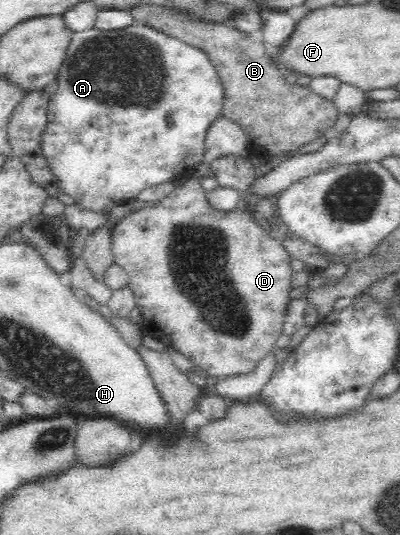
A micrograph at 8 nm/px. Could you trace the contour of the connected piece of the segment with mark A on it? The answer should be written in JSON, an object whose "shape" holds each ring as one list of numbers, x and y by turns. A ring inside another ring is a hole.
{"shape":[[135,20,130,26,118,30,101,30,91,28,76,32,68,47,68,54,61,64,58,75,57,89,48,103,49,119,42,135,42,150,47,161,58,177,58,186,62,191,73,197,76,205,93,210,103,210,110,204,123,204,134,198,146,187,160,187,165,182,174,181,188,175,189,171,196,169,204,162,206,135,212,130,215,122,224,117,226,98,225,80,218,71,217,65,212,62,212,56,207,51,192,44,185,43,177,36,169,35,164,31,148,24,148,21]]}

